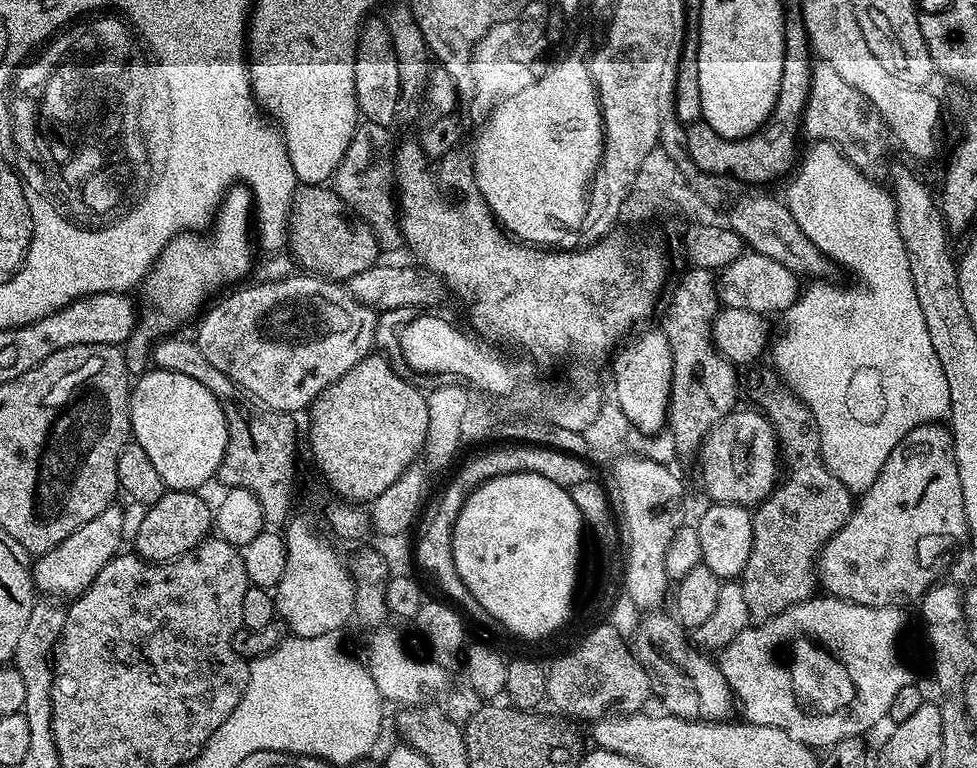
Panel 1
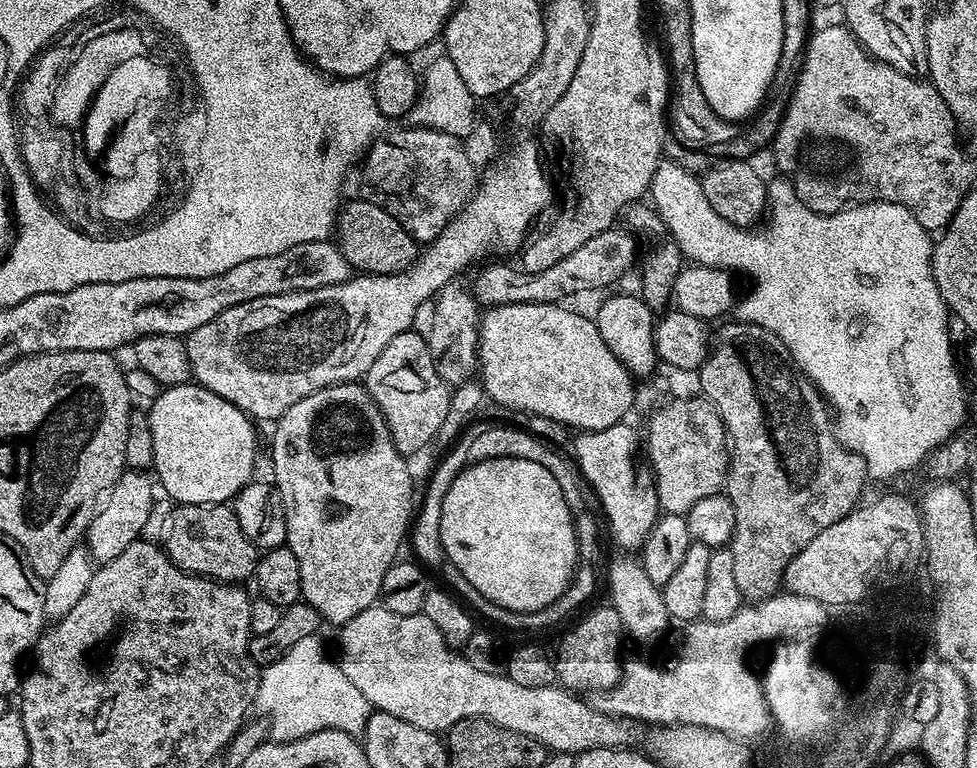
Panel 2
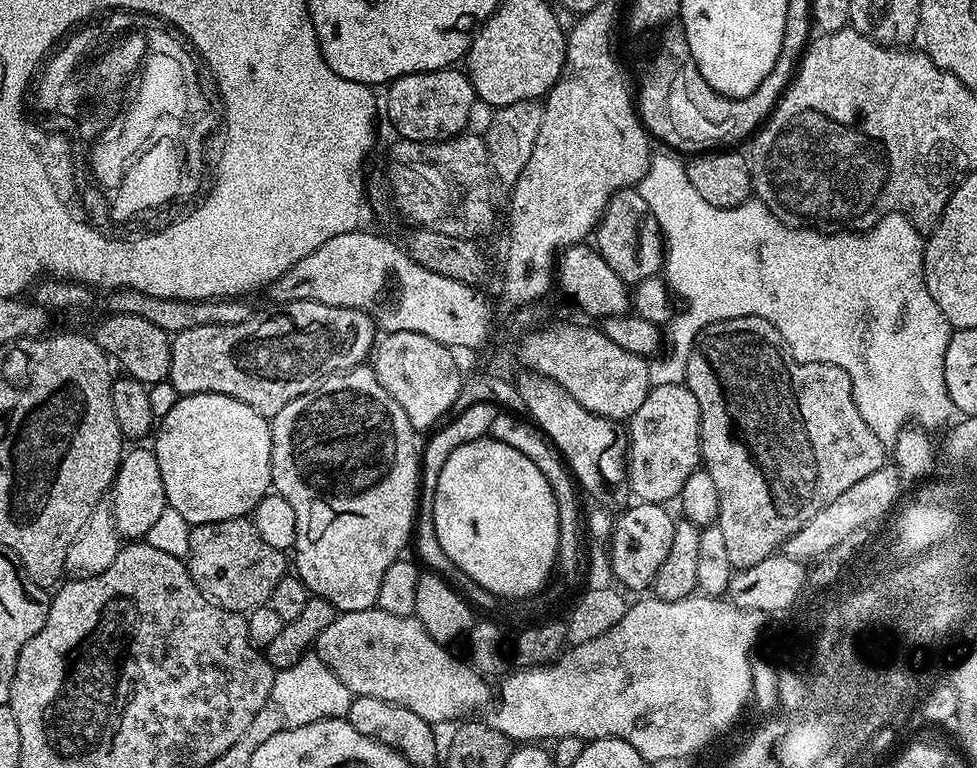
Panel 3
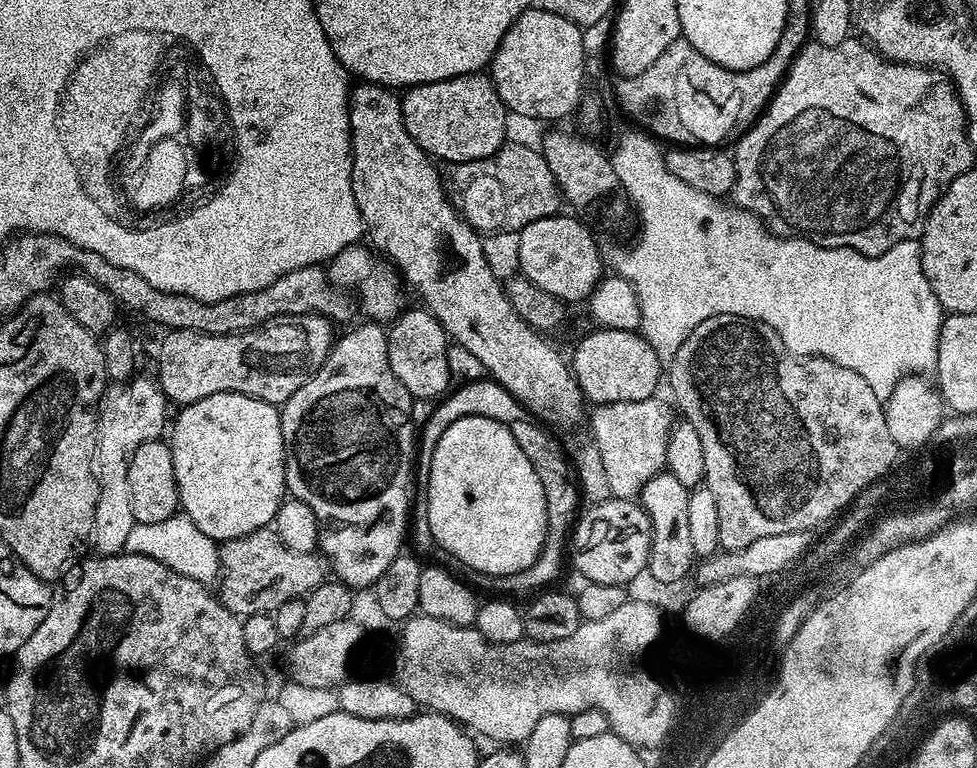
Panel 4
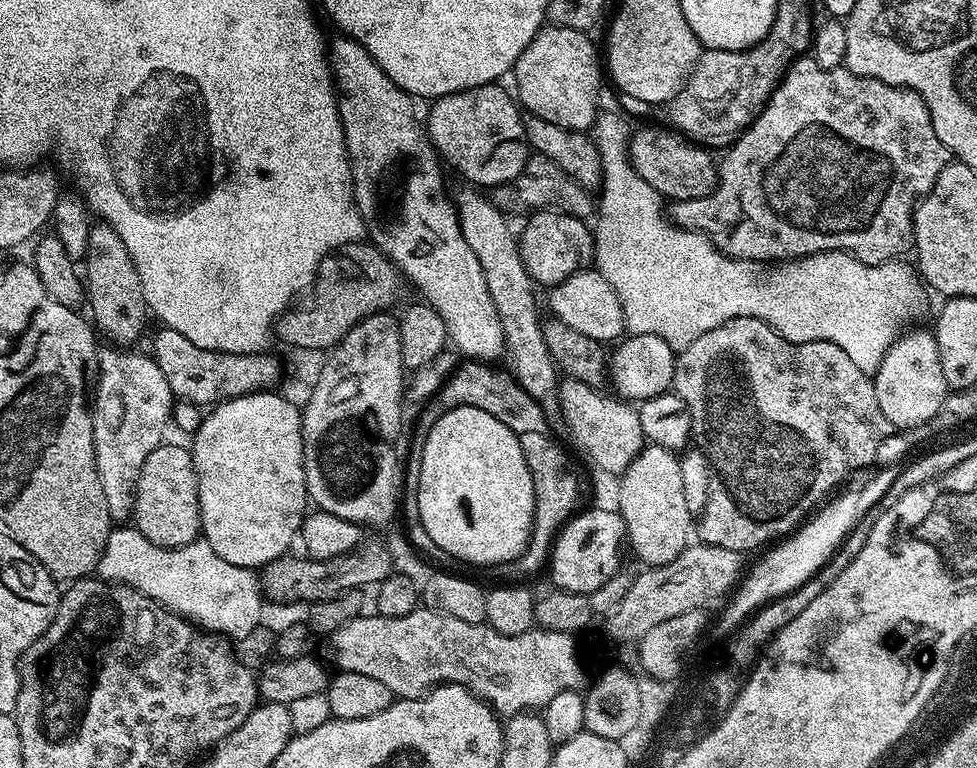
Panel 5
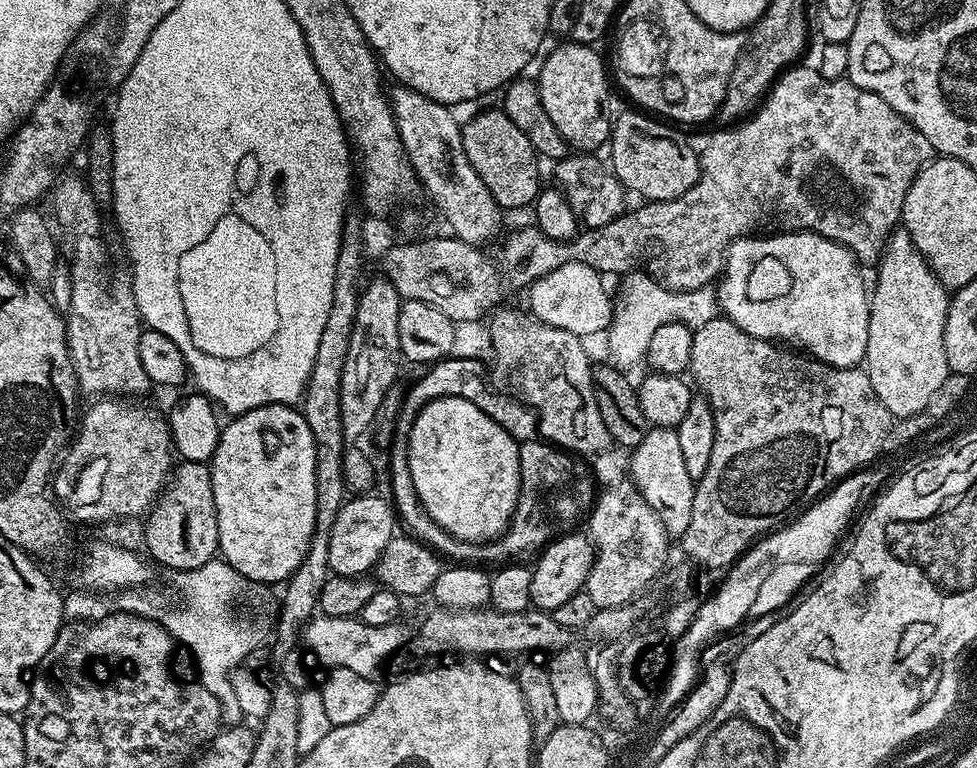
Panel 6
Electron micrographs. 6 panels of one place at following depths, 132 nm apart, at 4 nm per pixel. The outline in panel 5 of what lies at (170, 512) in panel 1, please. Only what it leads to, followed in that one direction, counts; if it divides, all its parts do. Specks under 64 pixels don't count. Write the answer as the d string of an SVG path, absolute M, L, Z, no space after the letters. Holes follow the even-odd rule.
M372 540L367 544L368 541L359 553L360 572L356 569L355 555L352 554L331 562L311 558L299 560L298 557L292 556L293 554L285 554L279 560L264 565L258 576L260 587L269 601L277 600L280 604L292 604L295 600L326 600L340 594L343 588L356 588L360 583L379 585L381 580L393 575L392 552L380 540Z

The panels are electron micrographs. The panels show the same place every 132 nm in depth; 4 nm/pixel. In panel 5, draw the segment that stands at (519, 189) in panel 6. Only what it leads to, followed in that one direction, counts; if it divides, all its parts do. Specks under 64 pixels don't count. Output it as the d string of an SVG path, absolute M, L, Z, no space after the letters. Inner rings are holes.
M499 83L483 84L458 94L440 96L430 105L426 135L437 155L460 172L471 185L487 188L520 179L528 165L530 149L524 137L522 109L513 93Z

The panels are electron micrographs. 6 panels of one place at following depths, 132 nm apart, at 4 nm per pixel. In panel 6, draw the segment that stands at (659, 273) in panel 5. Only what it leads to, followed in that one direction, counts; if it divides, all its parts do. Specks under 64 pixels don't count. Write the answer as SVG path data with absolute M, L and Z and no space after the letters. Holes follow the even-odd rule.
M629 271L623 277L624 293L615 303L612 322L608 326L608 352L611 363L616 366L632 364L641 359L650 346L650 338L654 338L654 330L658 326L666 326L670 322L684 324L687 328L698 329L706 322L717 319L718 301L711 287L698 288L689 292L672 292L665 288L659 280L653 278L647 271Z

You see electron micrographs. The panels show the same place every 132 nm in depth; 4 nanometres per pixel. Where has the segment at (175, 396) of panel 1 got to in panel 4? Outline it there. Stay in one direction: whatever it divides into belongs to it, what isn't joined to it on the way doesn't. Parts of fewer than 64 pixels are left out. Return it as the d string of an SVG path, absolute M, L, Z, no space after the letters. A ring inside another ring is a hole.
M223 392L222 394L210 394L210 398L202 398L193 404L185 404L177 412L180 413L177 414L176 421L174 421L174 416L170 424L170 432L172 428L170 447L172 449L172 457L174 458L174 478L178 486L178 498L180 499L180 508L182 509L183 515L188 516L190 522L194 522L194 526L198 526L198 530L202 530L202 534L206 534L217 542L242 540L246 536L251 536L252 533L257 532L260 528L269 527L275 521L278 510L286 498L286 485L284 482L284 439L282 438L280 408L277 405L262 402L258 398L250 398L246 394Z

